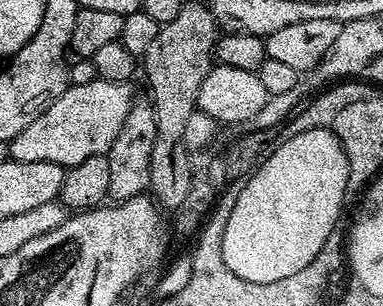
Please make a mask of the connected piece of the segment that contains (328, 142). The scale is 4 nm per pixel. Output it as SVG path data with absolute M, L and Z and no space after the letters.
M328 127L308 129L283 144L276 144L250 175L253 176L245 179L239 201L235 201L223 232L222 253L227 269L245 275L245 279L281 279L289 271L311 265L323 242L339 227L337 218L345 203L345 191L350 190L347 153L337 134Z

